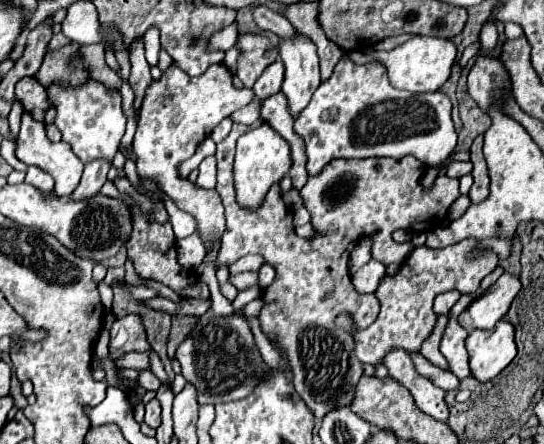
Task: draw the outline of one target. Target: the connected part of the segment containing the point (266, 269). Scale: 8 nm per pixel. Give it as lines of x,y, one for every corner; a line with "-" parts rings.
264,263
264,265
262,265
260,269
258,269
258,277
260,277
260,281
258,281
258,285
260,285
262,289
266,289
266,287
268,287
270,283
272,283
272,279
274,279
274,275
276,275
276,273
274,273
274,269
272,269
270,265
266,265
266,263

